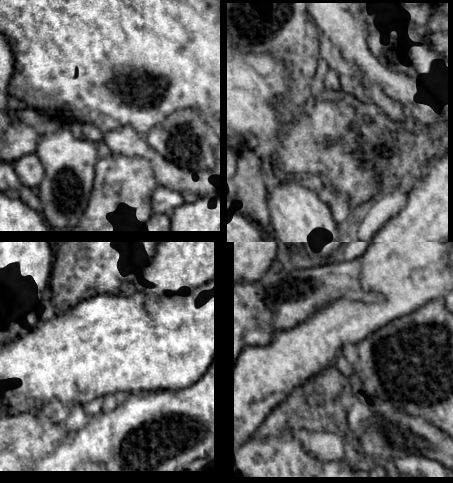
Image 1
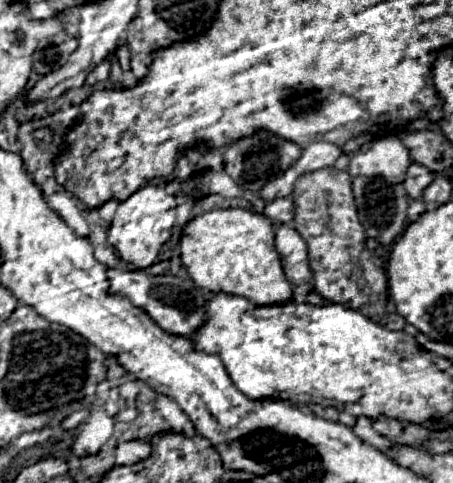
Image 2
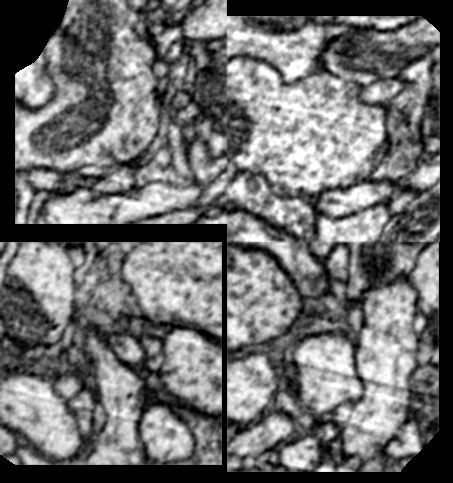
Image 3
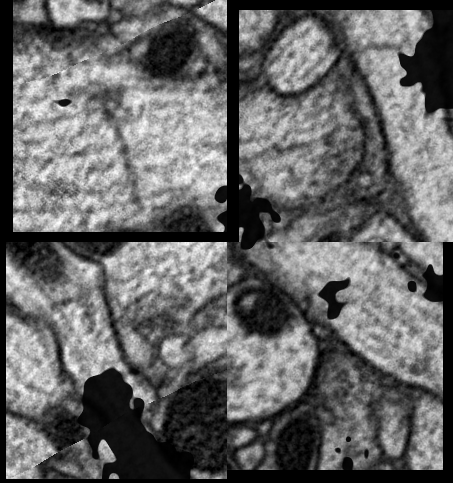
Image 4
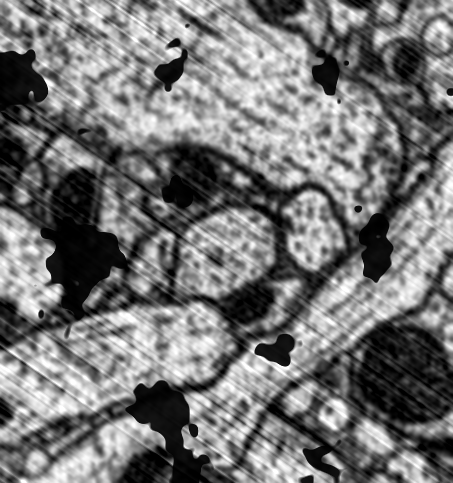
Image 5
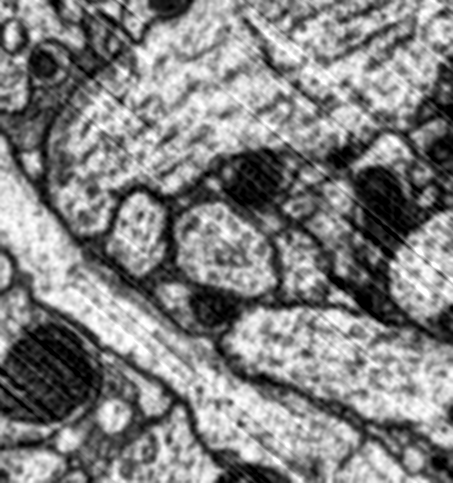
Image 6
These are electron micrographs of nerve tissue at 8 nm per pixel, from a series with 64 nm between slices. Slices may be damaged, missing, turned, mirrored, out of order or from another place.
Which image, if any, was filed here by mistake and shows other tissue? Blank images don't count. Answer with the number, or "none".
3

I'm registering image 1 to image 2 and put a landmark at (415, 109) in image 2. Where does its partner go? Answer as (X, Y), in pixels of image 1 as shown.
(30, 98)

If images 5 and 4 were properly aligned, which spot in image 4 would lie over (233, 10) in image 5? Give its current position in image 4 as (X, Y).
(151, 214)

